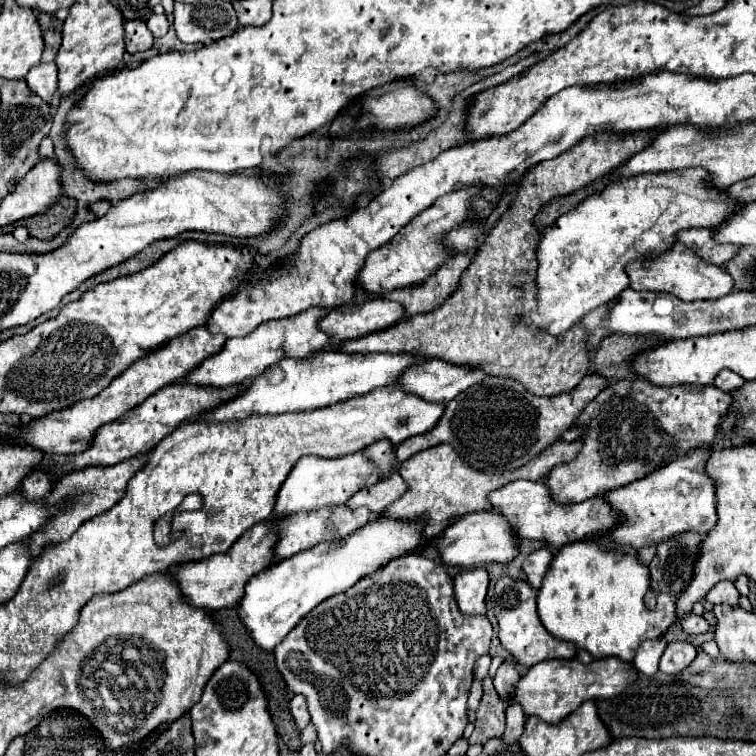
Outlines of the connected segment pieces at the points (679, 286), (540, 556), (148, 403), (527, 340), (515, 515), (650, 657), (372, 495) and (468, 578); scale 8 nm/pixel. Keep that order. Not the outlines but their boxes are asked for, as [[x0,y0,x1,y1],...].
[[628,243,734,301],[522,549,552,589],[36,385,244,479],[334,131,656,395],[488,481,614,547],[634,637,666,677],[348,473,406,513],[454,569,488,615]]

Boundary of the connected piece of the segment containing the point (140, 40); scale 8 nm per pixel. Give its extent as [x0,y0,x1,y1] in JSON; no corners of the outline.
[124,21,154,53]

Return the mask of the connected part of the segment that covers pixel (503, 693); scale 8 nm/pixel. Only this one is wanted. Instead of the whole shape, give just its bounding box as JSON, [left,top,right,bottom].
[494,661,520,701]

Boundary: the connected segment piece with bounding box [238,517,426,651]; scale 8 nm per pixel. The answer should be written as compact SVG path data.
M376 517L362 529L354 531L348 539L326 541L318 547L302 551L300 555L272 563L246 583L244 597L238 605L238 619L246 627L256 647L272 651L318 603L340 591L346 591L358 579L374 573L388 561L422 549L426 543L420 539L420 533L420 521L410 523Z

